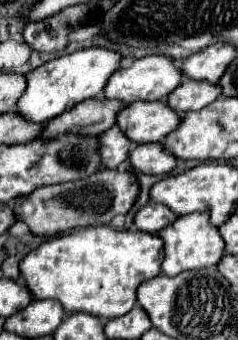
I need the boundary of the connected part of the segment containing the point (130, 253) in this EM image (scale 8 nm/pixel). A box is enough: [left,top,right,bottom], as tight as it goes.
[20,226,162,320]

